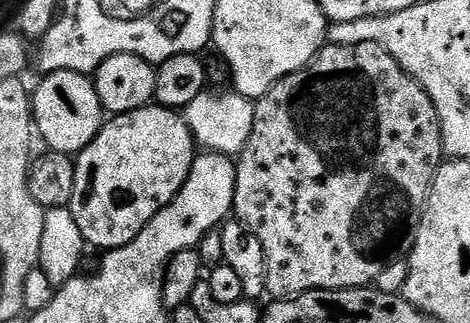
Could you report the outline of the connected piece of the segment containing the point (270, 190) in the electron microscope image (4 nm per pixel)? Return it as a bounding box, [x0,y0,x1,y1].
[233,43,445,299]

